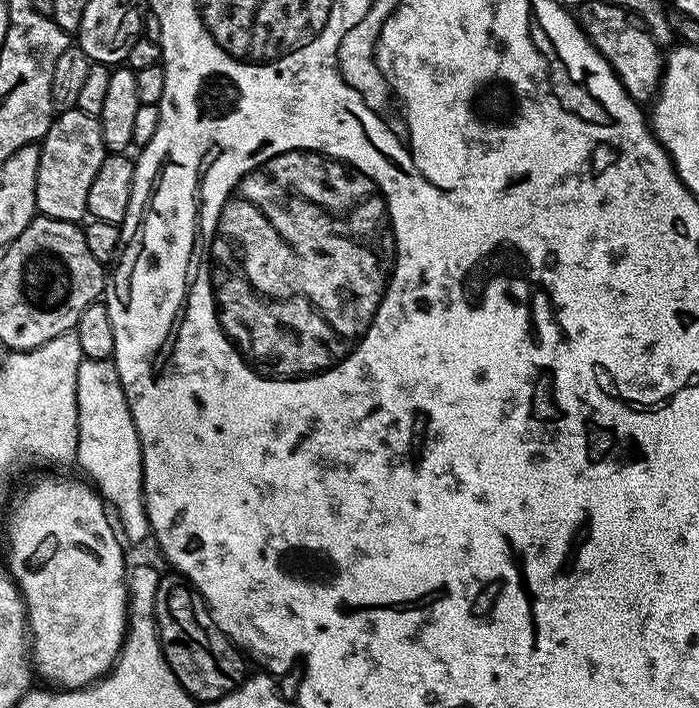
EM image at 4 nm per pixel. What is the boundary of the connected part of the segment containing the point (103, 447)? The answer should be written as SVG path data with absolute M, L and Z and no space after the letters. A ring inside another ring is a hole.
M110 359L110 360L83 360L82 363L80 363L80 365L78 366L78 390L76 391L76 405L78 406L78 450L76 451L76 459L75 459L75 463L77 465L80 464L80 468L82 471L85 472L87 477L87 479L90 481L91 485L93 488L96 489L97 493L99 493L99 495L101 497L103 497L103 499L105 501L107 501L107 503L110 505L111 508L111 504L112 503L112 508L111 511L114 513L115 516L115 512L116 511L116 516L118 519L120 519L120 524L122 527L124 527L124 536L123 539L125 541L127 541L126 539L129 540L130 543L132 544L140 544L143 542L144 539L149 539L150 536L150 529L148 526L148 515L146 514L146 510L144 509L144 467L142 466L142 450L140 449L140 439L138 438L138 430L136 429L136 427L134 426L134 418L132 417L132 415L130 414L130 406L128 405L128 399L126 398L126 394L124 393L124 391L122 390L122 382L120 381L120 375L118 374L118 370L116 369L116 362L115 359Z

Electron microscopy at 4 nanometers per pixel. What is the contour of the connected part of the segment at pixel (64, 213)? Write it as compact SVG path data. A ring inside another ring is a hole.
M78 107L56 112L38 147L37 213L71 224L83 221L88 216L86 198L94 183L94 174L98 174L98 166L102 166L106 155L99 119Z

